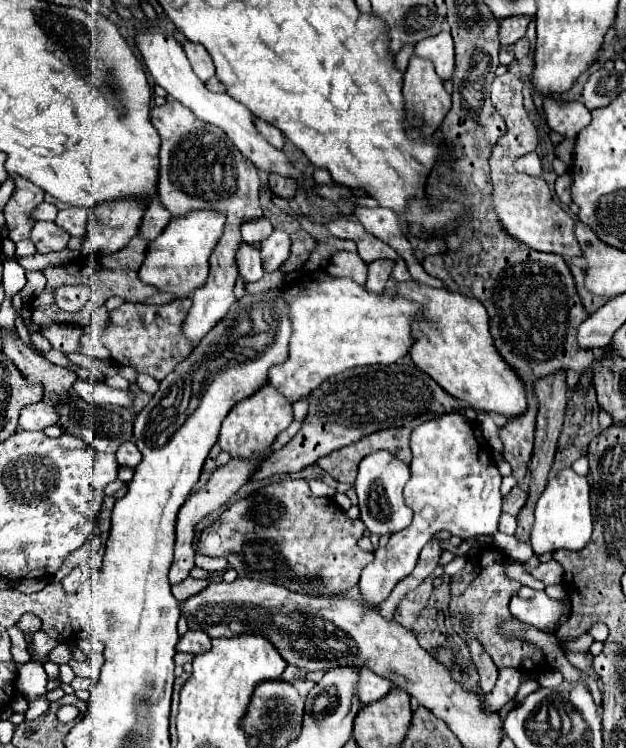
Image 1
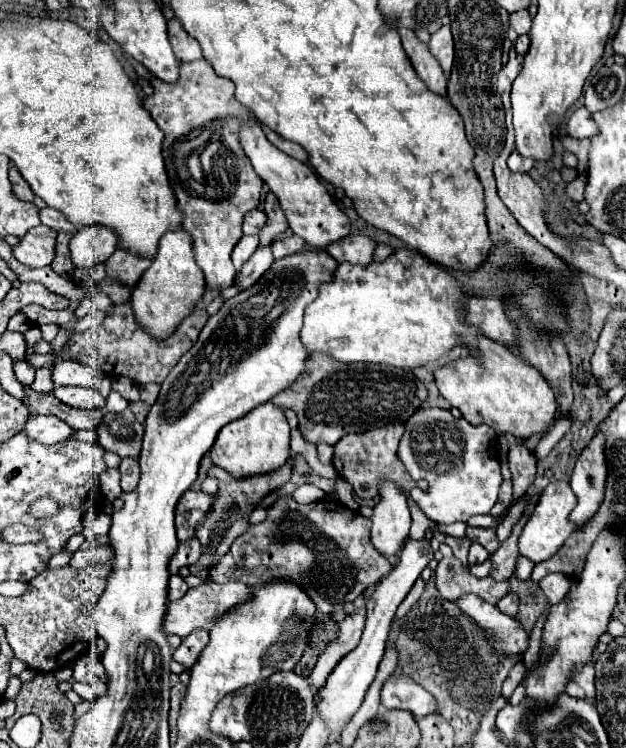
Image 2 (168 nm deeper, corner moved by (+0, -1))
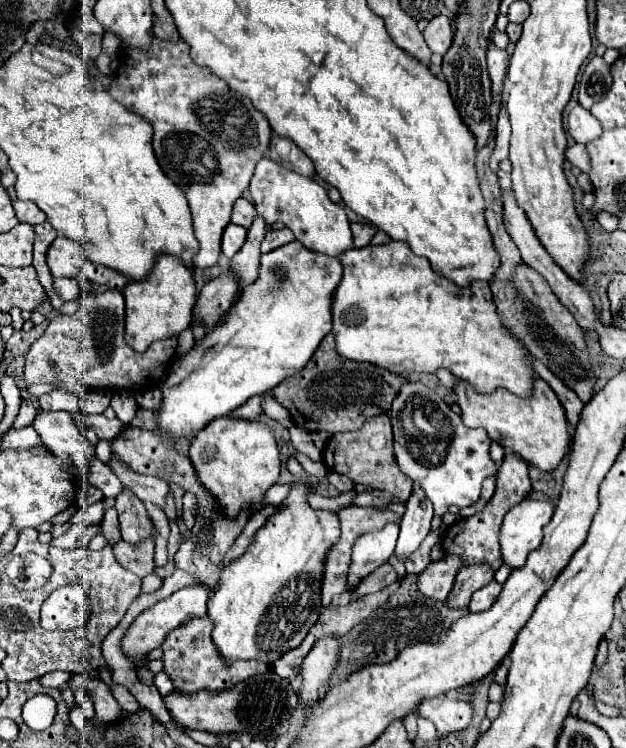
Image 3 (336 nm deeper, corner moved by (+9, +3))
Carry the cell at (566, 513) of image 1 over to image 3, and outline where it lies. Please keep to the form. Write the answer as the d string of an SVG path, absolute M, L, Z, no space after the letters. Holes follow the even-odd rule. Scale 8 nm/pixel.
M523 499L515 505L501 527L501 557L513 569L525 565L527 555L535 551L543 539L543 527L555 513L555 501Z

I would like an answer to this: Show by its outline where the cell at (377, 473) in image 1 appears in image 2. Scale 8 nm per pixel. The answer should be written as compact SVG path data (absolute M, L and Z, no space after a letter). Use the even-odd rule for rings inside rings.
M380 483L380 501L372 517L372 545L384 557L400 555L402 543L408 539L410 511L406 495L394 483Z

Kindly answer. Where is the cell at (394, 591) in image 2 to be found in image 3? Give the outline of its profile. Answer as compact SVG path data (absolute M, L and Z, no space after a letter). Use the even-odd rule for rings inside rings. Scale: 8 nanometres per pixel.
M413 489L413 495L405 503L405 515L401 517L401 533L395 547L395 557L405 563L423 543L429 533L433 519L433 507L429 499L425 499L423 491Z

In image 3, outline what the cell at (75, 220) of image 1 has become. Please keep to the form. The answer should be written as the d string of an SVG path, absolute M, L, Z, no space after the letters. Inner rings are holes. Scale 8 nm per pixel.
M13 201L13 207L15 207L15 213L19 217L21 223L31 223L31 225L37 225L37 223L45 223L47 221L47 215L35 205L35 203L29 203L29 201Z

